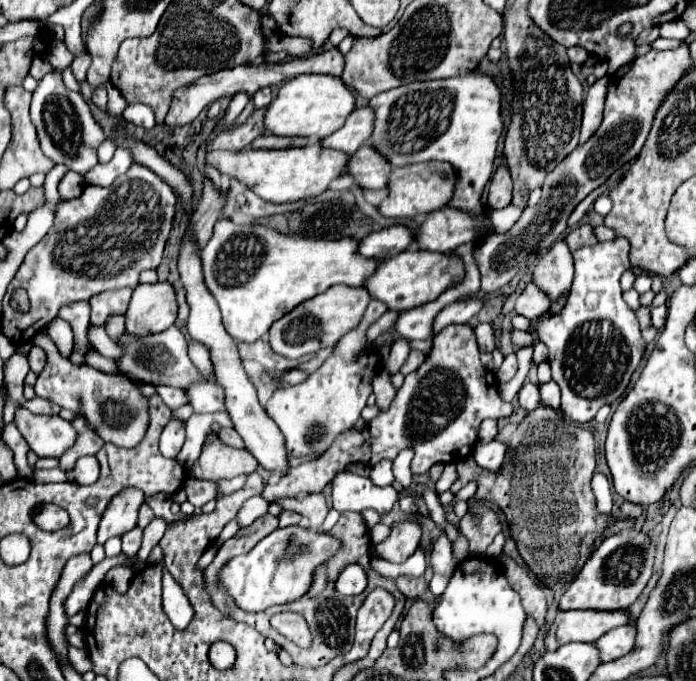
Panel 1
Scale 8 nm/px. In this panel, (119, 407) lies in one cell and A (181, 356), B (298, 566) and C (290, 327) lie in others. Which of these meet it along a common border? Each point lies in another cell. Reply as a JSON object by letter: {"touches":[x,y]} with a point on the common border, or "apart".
{"A":{"touches":[126,376]},"B":"apart","C":"apart"}

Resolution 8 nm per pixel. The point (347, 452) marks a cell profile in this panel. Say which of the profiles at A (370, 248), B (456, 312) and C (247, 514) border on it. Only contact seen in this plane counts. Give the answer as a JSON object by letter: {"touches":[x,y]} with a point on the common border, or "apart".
{"A":"apart","B":{"touches":[447,325]},"C":{"touches":[264,499]}}

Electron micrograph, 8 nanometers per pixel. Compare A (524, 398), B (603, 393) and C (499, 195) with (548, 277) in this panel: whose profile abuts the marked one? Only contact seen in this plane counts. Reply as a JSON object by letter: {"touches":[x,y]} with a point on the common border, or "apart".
{"A":"apart","B":{"touches":[574,272]},"C":"apart"}

